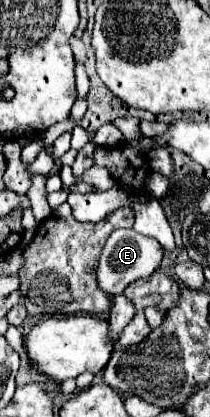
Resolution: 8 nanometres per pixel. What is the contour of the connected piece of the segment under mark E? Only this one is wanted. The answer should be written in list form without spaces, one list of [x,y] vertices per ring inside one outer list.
[[[133,228],[113,230],[105,248],[103,248],[101,260],[99,260],[99,268],[97,268],[99,286],[109,294],[121,294],[125,290],[125,286],[129,286],[131,282],[149,278],[155,270],[159,270],[163,254],[165,254],[163,246],[151,236],[137,234]]]

